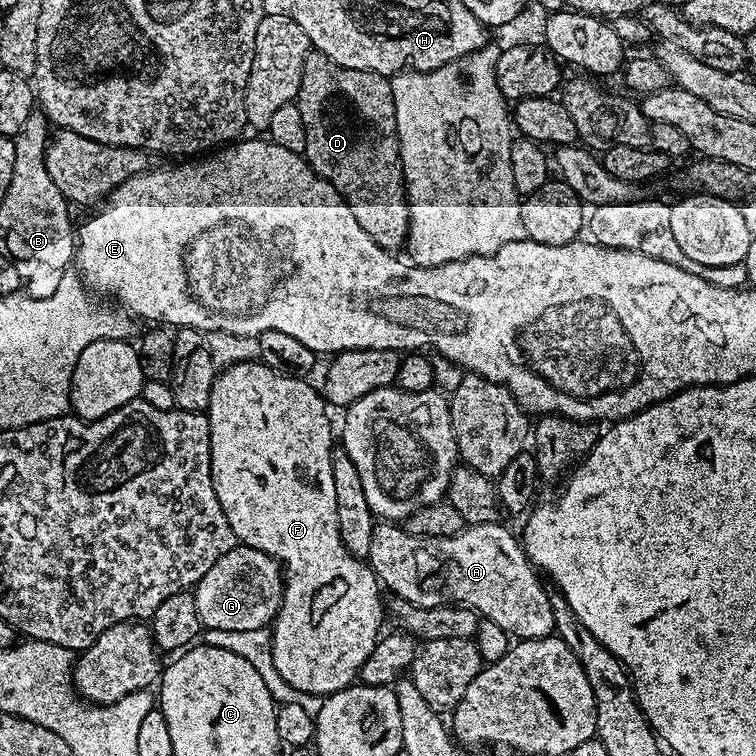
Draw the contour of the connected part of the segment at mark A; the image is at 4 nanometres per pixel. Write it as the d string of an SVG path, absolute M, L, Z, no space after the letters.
M502 522L471 524L450 536L420 536L420 544L424 548L424 556L436 556L440 560L440 569L436 572L444 572L444 576L440 576L440 584L452 592L452 596L448 596L451 603L474 609L487 623L492 622L516 640L537 640L553 635L556 623L547 589L542 588L541 577L529 562L517 535L515 538L504 525Z

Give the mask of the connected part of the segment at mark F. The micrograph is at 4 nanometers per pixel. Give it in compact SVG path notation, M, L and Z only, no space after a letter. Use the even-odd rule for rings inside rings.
M263 362L236 363L223 369L217 375L214 386L210 390L210 402L206 409L208 417L208 425L210 426L210 446L212 447L212 481L214 482L214 490L218 494L218 502L222 506L222 510L229 520L232 512L236 512L236 496L232 496L232 488L236 488L236 480L232 480L232 452L236 452L236 448L232 448L232 444L236 444L236 440L256 440L256 448L240 448L240 452L256 452L256 468L248 468L248 472L256 472L256 492L248 492L248 536L243 536L239 543L248 545L254 550L265 552L280 562L283 571L286 573L286 588L296 600L284 598L280 608L271 625L270 631L272 635L272 649L274 666L277 667L278 674L282 676L295 690L304 691L310 695L320 695L329 697L333 692L340 692L349 687L359 677L362 662L366 662L366 658L370 658L370 654L374 650L376 641L382 635L380 627L384 624L384 616L386 620L386 604L382 599L380 601L380 592L382 593L382 585L377 579L375 573L368 566L362 567L361 561L355 556L350 555L346 550L346 546L340 537L338 530L338 506L334 506L334 472L332 470L332 458L334 455L334 447L332 448L332 424L328 421L328 412L324 409L324 400L307 384L307 379L301 378L296 374L285 374L283 372L275 372ZM360 576L360 600L336 600L343 590L344 584L352 584ZM308 592L312 596L316 596L320 592L320 596L324 600L304 600L308 596Z

